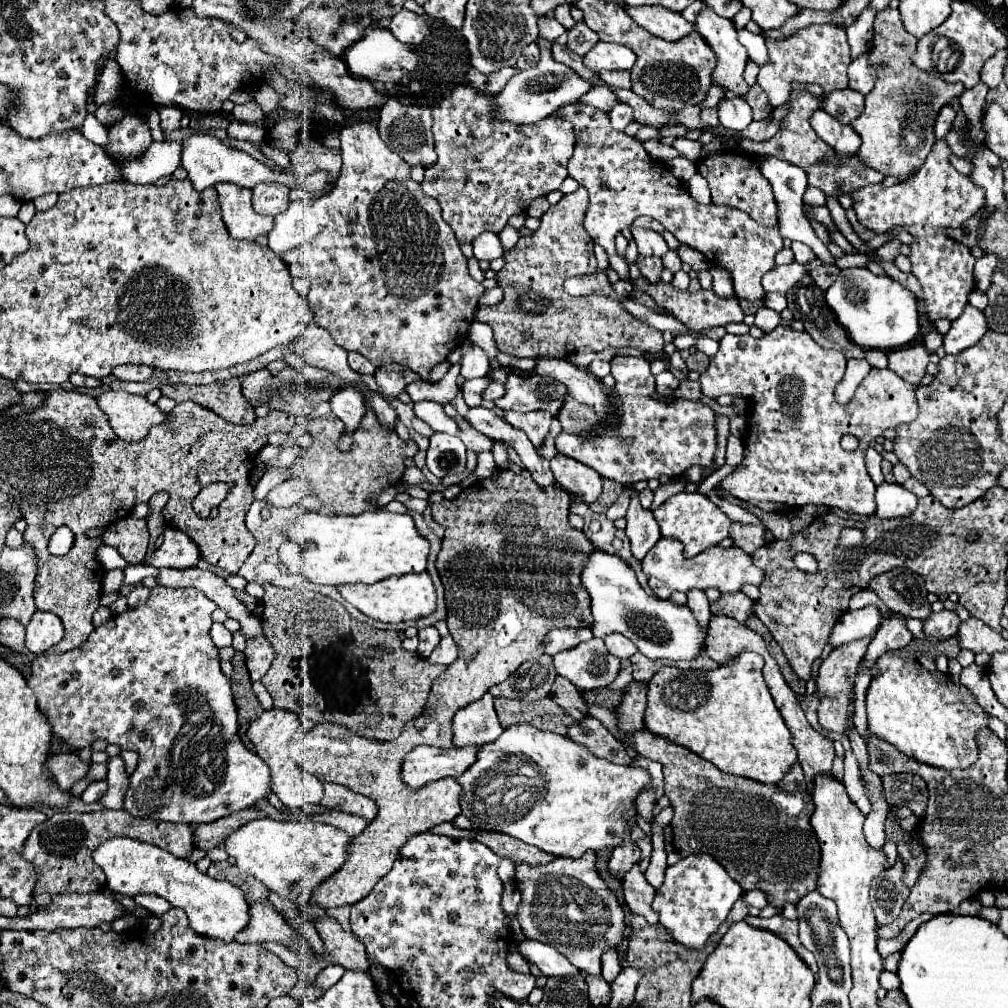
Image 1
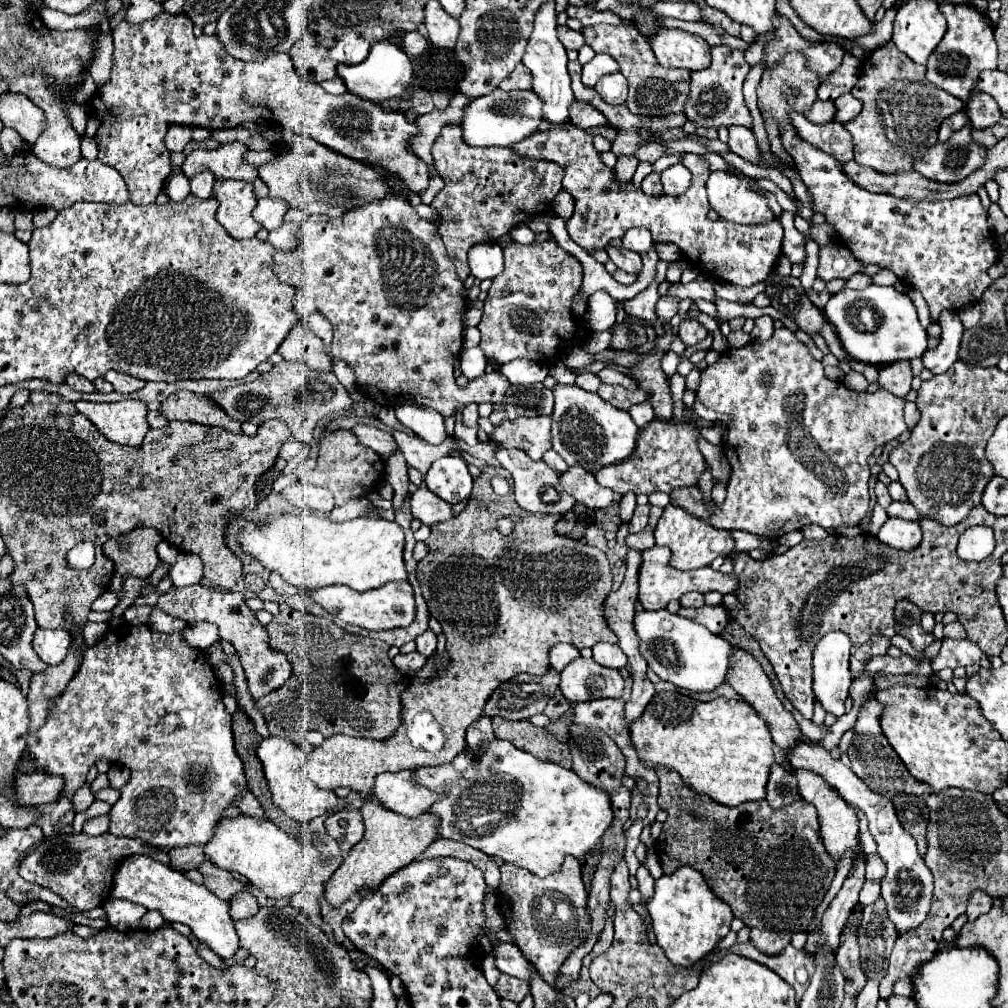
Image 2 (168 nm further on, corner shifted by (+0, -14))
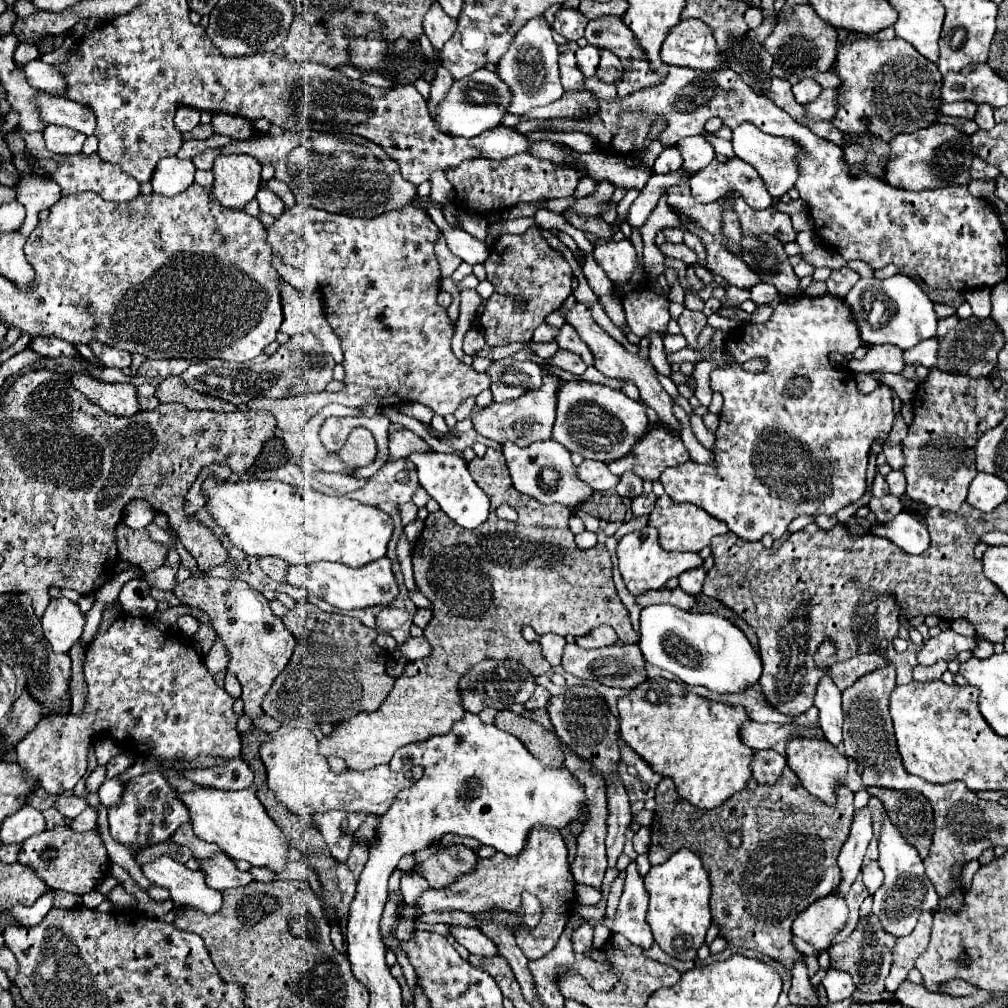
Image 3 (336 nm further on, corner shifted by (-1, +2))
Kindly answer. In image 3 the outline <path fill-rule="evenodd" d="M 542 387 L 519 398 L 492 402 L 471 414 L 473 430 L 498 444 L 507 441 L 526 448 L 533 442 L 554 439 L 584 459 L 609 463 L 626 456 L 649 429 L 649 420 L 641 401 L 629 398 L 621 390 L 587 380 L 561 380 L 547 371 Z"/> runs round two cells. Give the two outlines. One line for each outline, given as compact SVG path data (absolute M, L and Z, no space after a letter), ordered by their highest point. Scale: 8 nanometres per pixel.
M543 371L543 374L545 378L542 387L526 392L519 398L505 400L501 403L492 402L486 408L476 410L470 417L473 430L476 430L483 438L489 438L498 444L511 441L522 448L530 446L533 442L551 439L556 418L556 393L561 377L547 371Z
M561 380L556 393L556 418L551 439L584 459L609 463L626 456L649 429L649 420L641 401L629 398L621 390L587 380Z

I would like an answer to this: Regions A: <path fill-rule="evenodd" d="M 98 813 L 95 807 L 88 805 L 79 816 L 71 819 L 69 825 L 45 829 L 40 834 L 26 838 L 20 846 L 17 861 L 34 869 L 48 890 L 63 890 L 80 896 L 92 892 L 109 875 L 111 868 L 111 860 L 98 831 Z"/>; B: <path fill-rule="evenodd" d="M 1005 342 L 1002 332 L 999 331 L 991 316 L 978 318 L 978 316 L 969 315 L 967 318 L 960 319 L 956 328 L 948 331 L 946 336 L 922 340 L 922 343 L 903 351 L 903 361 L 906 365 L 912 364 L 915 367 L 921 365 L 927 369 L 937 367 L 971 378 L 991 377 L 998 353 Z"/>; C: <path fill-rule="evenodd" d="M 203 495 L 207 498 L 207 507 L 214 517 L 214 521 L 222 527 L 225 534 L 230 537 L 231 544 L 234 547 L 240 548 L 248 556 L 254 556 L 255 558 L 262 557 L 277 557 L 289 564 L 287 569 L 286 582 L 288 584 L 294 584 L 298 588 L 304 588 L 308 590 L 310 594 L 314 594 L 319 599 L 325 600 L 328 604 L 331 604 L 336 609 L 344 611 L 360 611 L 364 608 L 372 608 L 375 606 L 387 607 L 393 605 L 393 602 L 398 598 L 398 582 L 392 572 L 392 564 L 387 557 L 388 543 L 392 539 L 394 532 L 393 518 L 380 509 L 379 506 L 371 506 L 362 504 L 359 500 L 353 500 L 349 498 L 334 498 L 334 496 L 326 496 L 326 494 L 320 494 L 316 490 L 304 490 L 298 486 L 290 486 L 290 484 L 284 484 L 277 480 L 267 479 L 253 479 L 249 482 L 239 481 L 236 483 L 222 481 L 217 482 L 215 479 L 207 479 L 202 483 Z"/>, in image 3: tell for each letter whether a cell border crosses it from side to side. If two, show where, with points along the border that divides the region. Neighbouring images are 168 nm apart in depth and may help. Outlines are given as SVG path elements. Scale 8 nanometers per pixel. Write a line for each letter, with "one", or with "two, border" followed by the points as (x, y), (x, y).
A: two, border (68, 825), (76, 831), (97, 829)
B: two, border (939, 337), (937, 352), (935, 366)
C: two, border (386, 557), (375, 559), (360, 567), (351, 567), (337, 561), (326, 560), (289, 565)

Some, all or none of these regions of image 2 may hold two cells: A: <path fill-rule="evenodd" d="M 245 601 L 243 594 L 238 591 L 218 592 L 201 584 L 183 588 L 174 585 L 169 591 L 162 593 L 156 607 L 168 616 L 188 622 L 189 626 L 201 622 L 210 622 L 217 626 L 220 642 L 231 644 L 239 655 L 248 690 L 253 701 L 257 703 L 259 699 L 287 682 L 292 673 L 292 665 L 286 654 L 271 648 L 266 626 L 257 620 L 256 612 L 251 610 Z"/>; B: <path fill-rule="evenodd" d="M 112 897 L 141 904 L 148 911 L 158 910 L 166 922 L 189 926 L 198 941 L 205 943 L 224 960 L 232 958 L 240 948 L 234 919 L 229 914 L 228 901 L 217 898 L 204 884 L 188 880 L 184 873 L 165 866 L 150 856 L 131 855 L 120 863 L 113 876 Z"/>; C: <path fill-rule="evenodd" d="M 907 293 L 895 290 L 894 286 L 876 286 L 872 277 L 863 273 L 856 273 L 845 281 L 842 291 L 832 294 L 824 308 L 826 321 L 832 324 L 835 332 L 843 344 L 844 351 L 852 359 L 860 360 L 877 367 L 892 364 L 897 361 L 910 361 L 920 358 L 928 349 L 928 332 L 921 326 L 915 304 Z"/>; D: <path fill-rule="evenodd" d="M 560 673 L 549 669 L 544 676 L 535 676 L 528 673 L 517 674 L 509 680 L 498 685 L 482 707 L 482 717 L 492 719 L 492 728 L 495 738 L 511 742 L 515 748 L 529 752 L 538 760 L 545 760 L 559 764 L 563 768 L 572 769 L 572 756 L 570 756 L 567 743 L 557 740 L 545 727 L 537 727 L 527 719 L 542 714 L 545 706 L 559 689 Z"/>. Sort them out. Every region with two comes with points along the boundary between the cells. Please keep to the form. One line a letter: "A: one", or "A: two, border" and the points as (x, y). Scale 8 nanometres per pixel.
A: one
B: one
C: two, border (871, 283), (862, 289), (846, 289), (842, 291)
D: two, border (492, 719), (498, 715), (511, 720), (526, 720)

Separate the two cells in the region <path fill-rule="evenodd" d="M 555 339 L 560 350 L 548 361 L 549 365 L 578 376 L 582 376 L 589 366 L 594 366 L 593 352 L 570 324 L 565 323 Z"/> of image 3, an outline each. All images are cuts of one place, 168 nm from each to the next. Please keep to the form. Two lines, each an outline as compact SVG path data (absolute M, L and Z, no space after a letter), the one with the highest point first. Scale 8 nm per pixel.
M565 323L555 339L560 349L569 350L574 355L578 355L586 366L594 366L593 352L590 351L588 344L582 340L578 332L575 332L575 328L571 327L570 324Z
M560 349L552 358L548 361L549 365L554 365L555 367L560 367L565 371L571 372L572 374L577 374L582 376L586 368L585 362L579 358L578 355L574 355L569 350Z

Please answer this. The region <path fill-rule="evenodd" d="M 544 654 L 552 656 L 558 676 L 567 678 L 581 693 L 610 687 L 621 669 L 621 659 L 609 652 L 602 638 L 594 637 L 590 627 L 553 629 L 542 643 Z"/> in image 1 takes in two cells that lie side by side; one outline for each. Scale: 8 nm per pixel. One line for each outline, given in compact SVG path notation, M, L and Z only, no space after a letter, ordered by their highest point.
M590 627L553 629L545 635L542 643L544 654L554 656L562 650L570 650L583 642L594 638Z
M597 637L552 658L558 676L567 678L581 693L610 687L621 669L621 659L609 652L604 639Z

